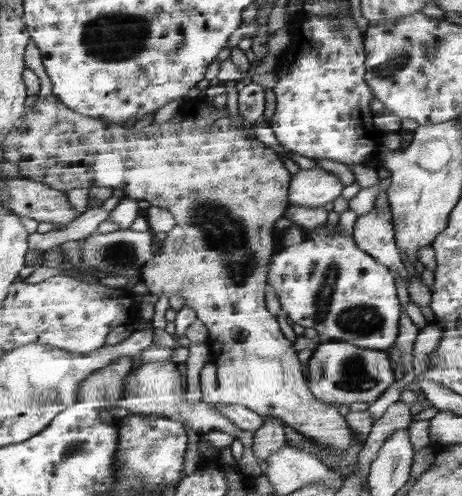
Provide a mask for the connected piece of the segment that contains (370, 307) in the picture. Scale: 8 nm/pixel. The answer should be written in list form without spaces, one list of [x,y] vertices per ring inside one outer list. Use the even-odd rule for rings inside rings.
[[[323,226],[313,233],[307,232],[305,243],[289,247],[278,245],[274,253],[267,284],[275,289],[282,309],[293,322],[305,329],[313,327],[322,343],[338,341],[379,351],[389,351],[395,345],[399,338],[401,302],[397,296],[394,272],[359,248],[353,236],[341,236],[338,228],[331,235],[327,226]]]

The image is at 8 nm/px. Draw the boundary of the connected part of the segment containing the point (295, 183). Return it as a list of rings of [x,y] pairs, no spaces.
[[[299,168],[292,176],[289,204],[295,207],[323,208],[343,192],[338,176],[322,168]]]

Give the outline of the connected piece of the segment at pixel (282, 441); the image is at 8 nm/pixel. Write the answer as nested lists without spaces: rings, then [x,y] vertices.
[[[270,417],[270,421],[253,435],[253,454],[263,460],[273,456],[275,451],[288,445],[285,438],[285,421],[279,417]]]

